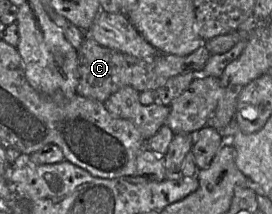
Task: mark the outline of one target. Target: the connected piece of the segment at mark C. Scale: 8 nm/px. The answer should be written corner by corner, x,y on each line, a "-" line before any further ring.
86,37
77,49
79,81
76,93
104,103
113,93
124,86
131,86
138,92
156,91
173,76
188,72
201,71
209,58
210,52
205,45
186,56
164,54
159,52
153,59
140,59
121,51
98,44

